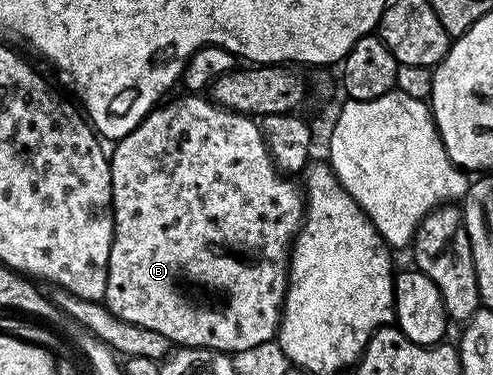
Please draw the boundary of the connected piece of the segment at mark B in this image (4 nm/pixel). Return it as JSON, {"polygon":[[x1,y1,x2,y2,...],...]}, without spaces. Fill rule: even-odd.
{"polygon":[[203,95,183,96,187,97,179,97,176,101,168,100,166,103,160,104,158,107,152,109,151,114,140,125,133,127,133,131,129,131,129,135,125,135,119,141,114,142,113,148,110,150,113,243,109,247,109,279,105,287,103,301,107,309,113,311,113,315,117,315,129,323,137,323,137,327,149,327,153,331,161,331,161,335,165,335,165,339,169,339,172,346,186,347,189,349,215,349,219,353,234,355,241,351,246,351,251,347,257,347,258,344,263,344,266,341,276,340,279,332,279,318,283,315,283,294,287,292,287,283,289,280,289,246,294,242,295,235,298,233,300,225,303,224,305,197,301,192,300,186,298,189,291,182,294,180,290,176,284,175,280,170,276,169,275,160,271,157,271,153,267,149,267,144,263,138,263,130,260,122,254,116,248,116,246,113,235,113,233,110,226,109,224,106,216,105,213,100]]}

